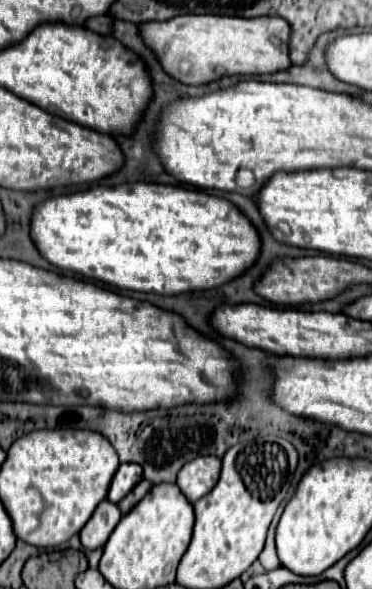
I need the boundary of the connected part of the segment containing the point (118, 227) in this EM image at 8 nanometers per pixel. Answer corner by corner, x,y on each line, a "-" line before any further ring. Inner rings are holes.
125,183
119,187
93,187
73,195
61,195
37,205
31,219
31,235
43,257
73,273
103,283
157,295
179,295
225,285
243,275
261,253
261,237
237,205
203,191
163,183

